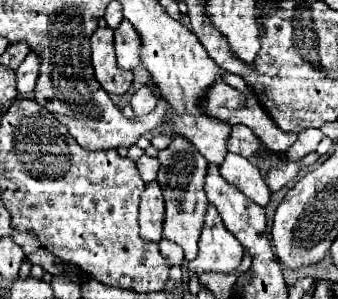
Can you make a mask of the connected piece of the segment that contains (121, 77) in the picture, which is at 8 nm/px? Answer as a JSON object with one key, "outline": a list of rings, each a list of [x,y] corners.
{"outline":[[[99,26],[91,36],[91,64],[105,92],[121,96],[133,86],[133,74],[123,72],[115,62],[113,30],[109,26]]]}

